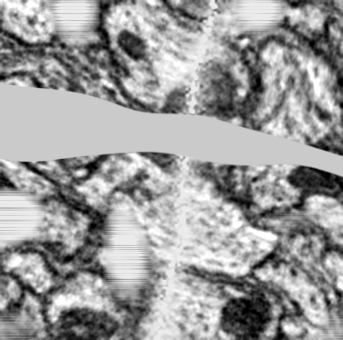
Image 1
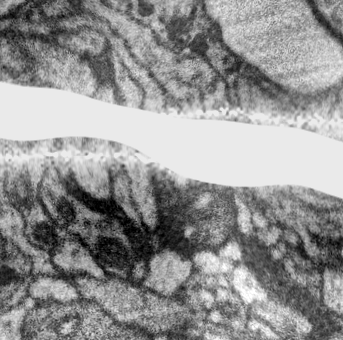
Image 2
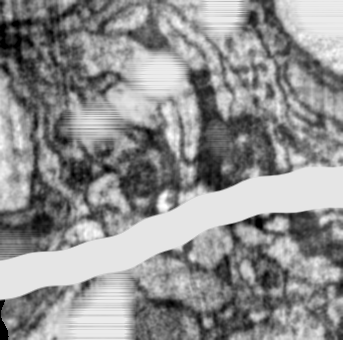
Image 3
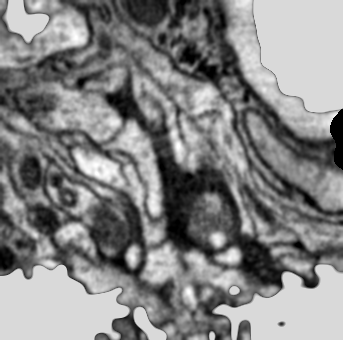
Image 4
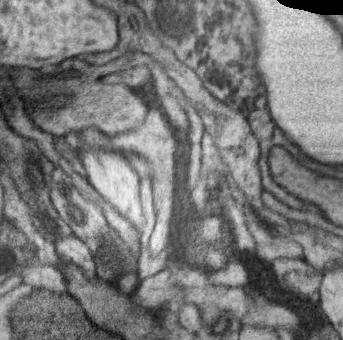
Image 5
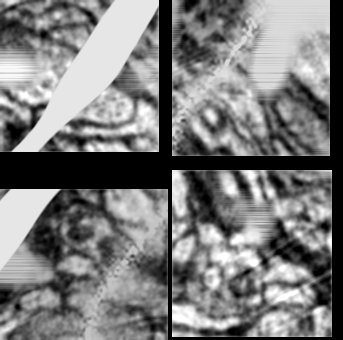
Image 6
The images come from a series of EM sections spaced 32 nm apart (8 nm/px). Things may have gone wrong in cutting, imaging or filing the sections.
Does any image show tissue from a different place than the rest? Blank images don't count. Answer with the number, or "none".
1

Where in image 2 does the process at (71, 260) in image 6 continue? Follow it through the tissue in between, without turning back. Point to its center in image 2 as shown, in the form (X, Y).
(72, 258)

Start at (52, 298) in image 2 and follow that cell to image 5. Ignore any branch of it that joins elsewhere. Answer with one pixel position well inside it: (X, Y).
(49, 278)

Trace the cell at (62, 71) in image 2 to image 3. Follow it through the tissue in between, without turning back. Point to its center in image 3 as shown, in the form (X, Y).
(92, 54)

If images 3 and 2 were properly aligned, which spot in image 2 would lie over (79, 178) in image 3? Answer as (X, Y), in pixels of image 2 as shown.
(41, 238)

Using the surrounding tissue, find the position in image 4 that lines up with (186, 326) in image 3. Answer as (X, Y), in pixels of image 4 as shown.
(127, 337)

